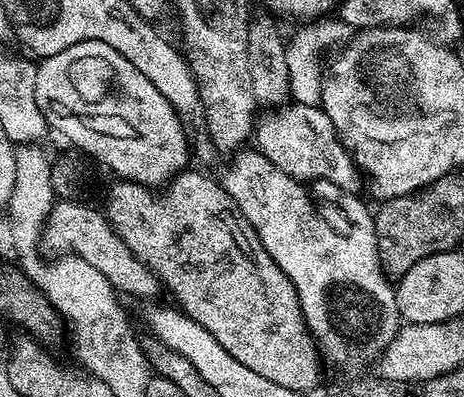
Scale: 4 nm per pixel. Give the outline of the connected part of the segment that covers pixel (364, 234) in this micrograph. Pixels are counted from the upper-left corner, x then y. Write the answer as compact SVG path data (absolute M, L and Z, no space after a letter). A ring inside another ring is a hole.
M245 148L237 156L233 167L225 175L220 175L221 185L229 193L231 200L235 200L245 219L257 229L259 240L267 243L271 260L275 260L287 280L291 280L299 296L299 304L302 306L305 298L329 298L329 326L312 326L309 329L320 353L326 359L329 357L341 370L361 370L368 362L376 363L391 344L391 340L395 340L403 323L397 307L394 283L381 269L371 210L359 200L361 198L358 195L342 193L333 183L324 181L320 187L322 194L329 200L341 198L339 204L345 216L339 220L328 218L327 215L321 214L320 208L313 203L312 196L305 191L306 187L291 176L285 175L267 156L261 154L260 150Z

